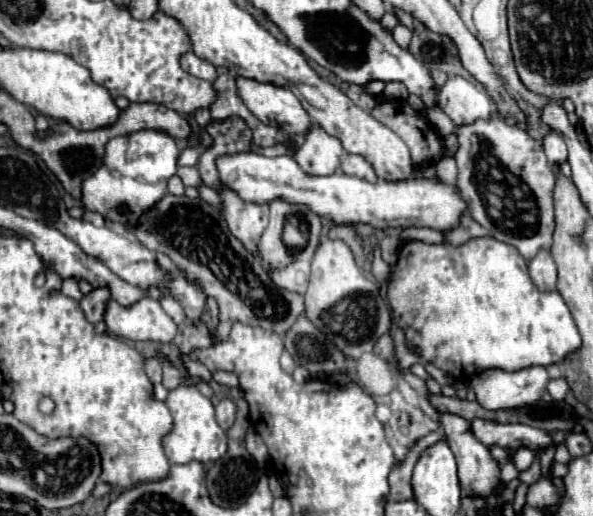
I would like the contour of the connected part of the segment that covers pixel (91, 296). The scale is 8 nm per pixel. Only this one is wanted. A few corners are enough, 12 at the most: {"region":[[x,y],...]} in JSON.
{"region":[[97,287],[83,295],[81,307],[91,323],[103,321],[109,287]]}

